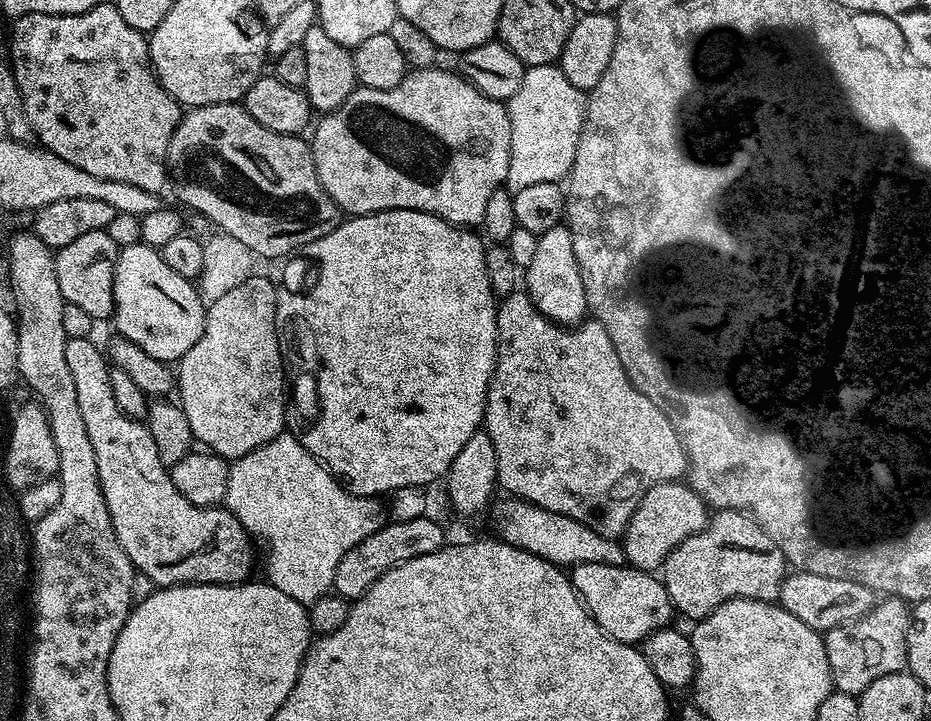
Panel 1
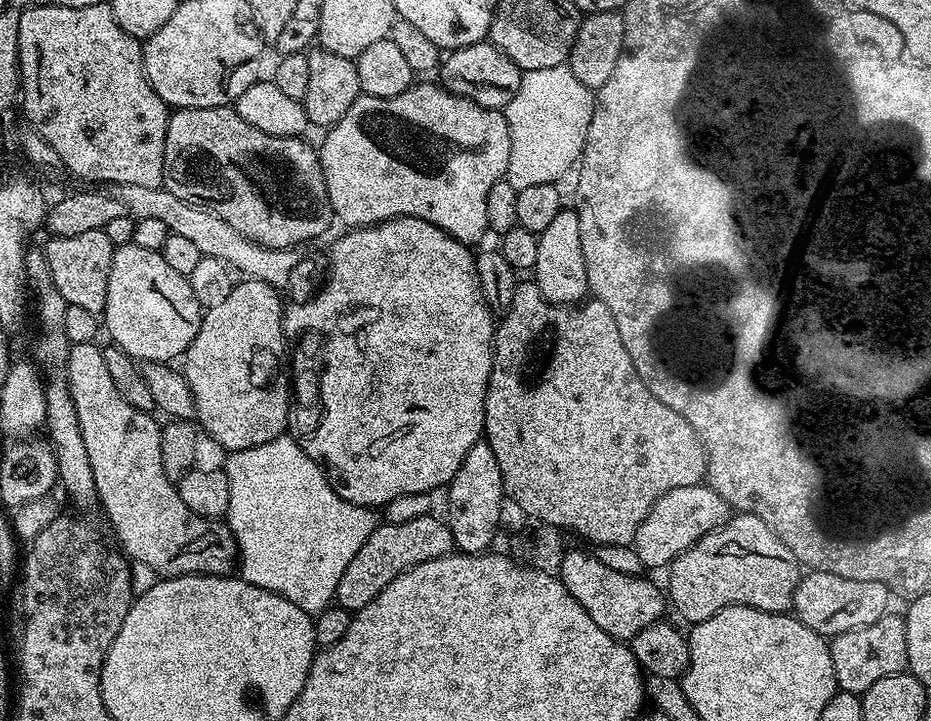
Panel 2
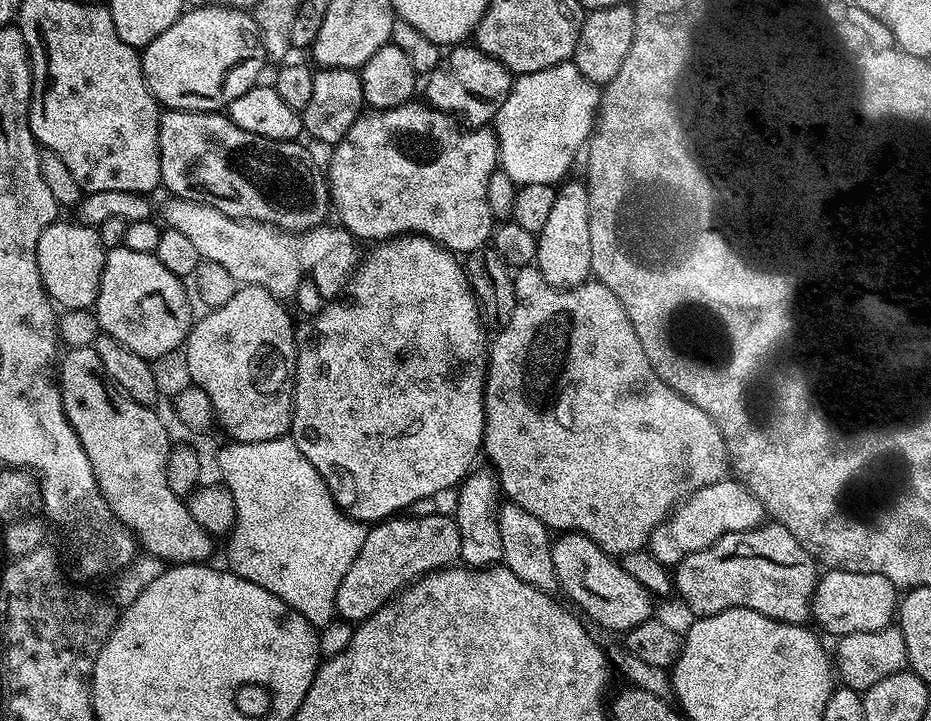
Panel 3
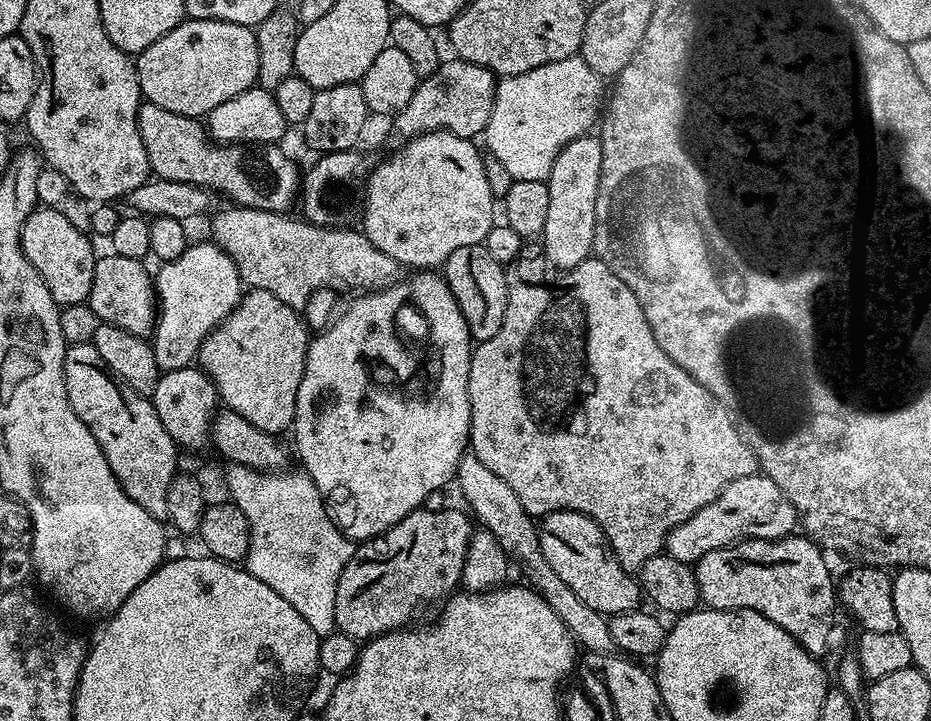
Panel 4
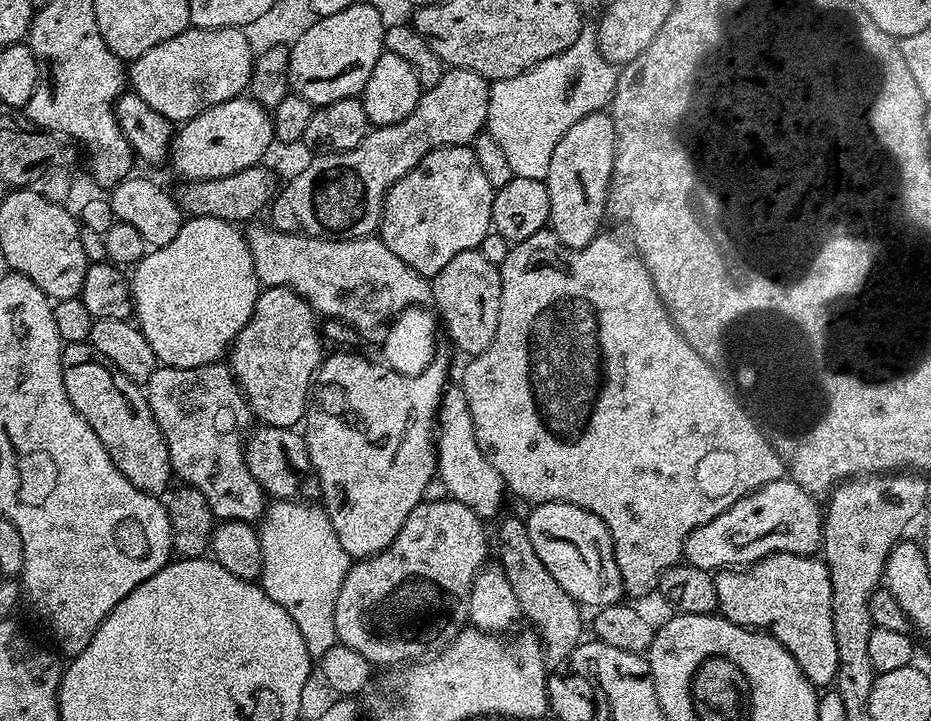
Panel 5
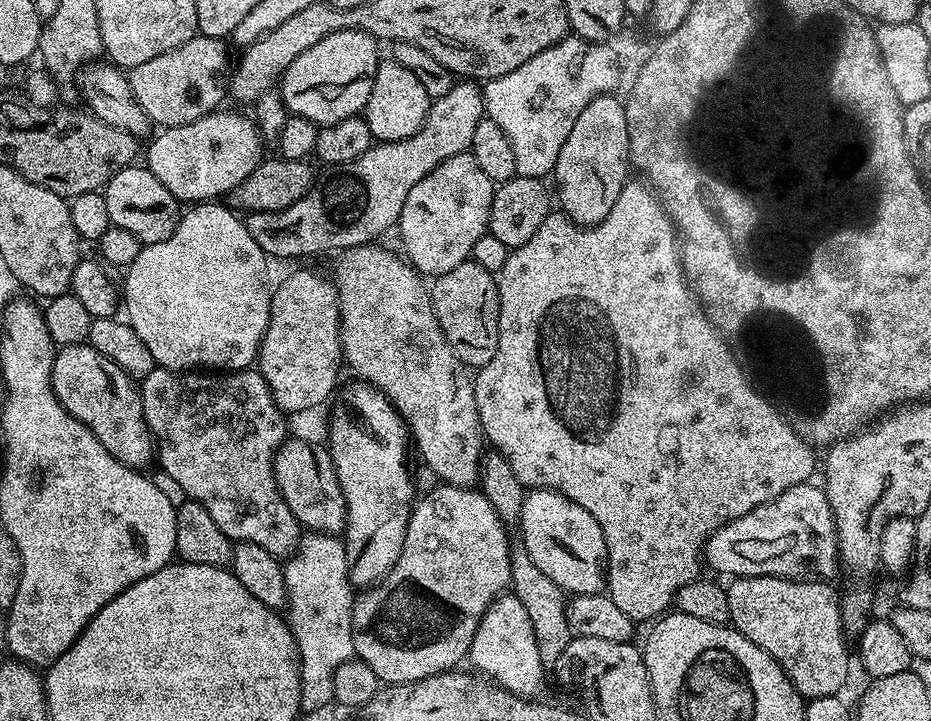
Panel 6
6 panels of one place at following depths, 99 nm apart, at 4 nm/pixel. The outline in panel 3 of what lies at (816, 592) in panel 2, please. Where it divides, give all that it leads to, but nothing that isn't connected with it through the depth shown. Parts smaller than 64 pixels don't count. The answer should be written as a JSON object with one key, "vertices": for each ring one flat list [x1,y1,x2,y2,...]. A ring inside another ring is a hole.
{"vertices":[[837,568,825,571,816,581,812,615,832,638,855,632,882,630,893,623,898,612,898,589,882,574,862,574]]}

